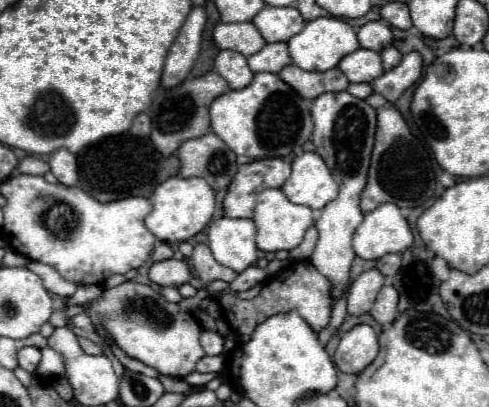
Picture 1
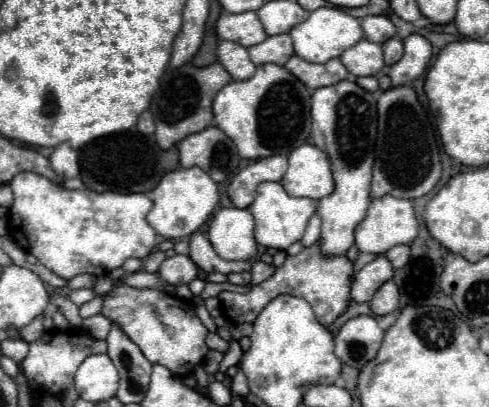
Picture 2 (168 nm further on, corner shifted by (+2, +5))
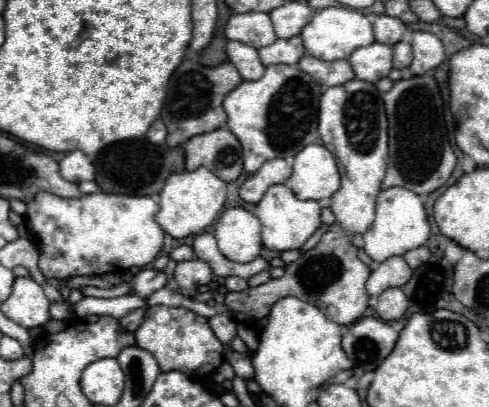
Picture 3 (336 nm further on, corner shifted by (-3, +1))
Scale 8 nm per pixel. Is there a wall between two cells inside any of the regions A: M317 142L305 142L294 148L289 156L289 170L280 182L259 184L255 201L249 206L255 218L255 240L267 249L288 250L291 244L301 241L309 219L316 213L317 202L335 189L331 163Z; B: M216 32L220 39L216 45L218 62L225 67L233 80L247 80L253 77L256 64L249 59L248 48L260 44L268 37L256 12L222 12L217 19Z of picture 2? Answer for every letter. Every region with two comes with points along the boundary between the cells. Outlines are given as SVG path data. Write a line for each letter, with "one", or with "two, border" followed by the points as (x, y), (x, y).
A: two, border (280, 182), (290, 195), (306, 196), (316, 202)
B: two, border (220, 41), (222, 39), (229, 39), (247, 48)

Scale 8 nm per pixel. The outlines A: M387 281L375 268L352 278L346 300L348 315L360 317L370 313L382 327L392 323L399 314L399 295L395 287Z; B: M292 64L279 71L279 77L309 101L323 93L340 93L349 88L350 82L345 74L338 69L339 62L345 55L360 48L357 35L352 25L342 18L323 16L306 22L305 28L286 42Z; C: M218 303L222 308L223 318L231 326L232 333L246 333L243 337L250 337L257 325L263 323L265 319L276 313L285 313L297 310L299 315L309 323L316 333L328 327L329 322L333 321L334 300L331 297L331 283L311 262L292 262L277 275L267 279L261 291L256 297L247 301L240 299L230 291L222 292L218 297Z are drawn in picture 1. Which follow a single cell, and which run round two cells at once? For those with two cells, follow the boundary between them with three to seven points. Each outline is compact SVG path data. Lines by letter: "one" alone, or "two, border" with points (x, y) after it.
A: two, border (387, 282), (378, 291), (369, 310), (370, 312)
B: two, border (292, 64), (309, 71), (321, 71), (337, 67)
C: one

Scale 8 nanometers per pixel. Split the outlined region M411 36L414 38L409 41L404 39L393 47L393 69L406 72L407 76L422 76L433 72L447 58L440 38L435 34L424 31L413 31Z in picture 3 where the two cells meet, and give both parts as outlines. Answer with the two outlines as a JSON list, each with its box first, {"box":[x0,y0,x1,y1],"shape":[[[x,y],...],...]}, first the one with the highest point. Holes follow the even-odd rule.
[{"box":[406,31,447,77],"shape":[[[413,31],[410,39],[413,60],[406,70],[409,77],[422,76],[433,72],[447,58],[440,38],[424,31]]]},{"box":[393,39,413,72],"shape":[[[404,39],[393,47],[393,69],[398,69],[403,72],[410,67],[413,60],[413,52],[411,43]]]}]

